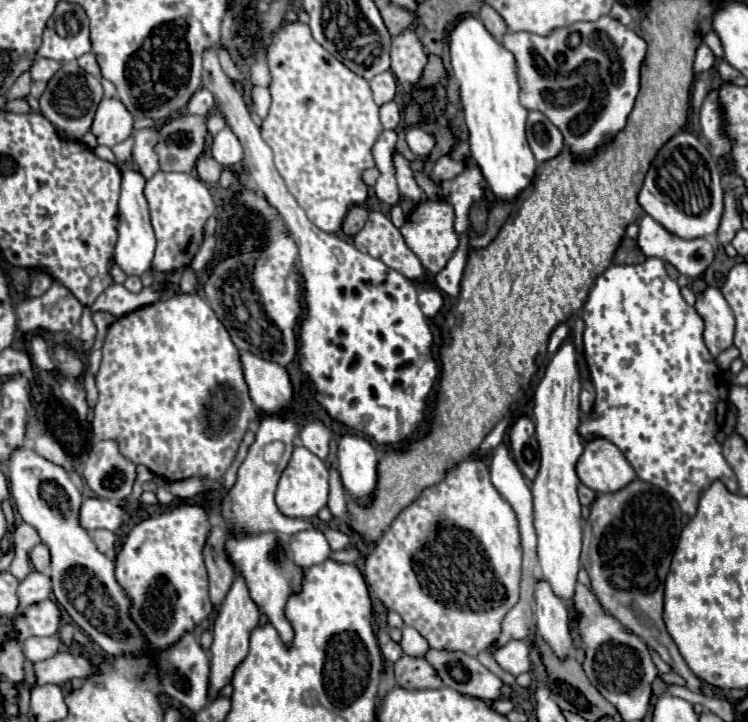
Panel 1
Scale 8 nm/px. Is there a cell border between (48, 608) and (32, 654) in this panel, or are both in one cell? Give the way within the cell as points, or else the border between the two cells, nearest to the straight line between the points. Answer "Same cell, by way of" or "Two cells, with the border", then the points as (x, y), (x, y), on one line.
Two cells, with the border (22, 642), (25, 642), (25, 639), (30, 639), (31, 637), (48, 637), (51, 635), (58, 634)

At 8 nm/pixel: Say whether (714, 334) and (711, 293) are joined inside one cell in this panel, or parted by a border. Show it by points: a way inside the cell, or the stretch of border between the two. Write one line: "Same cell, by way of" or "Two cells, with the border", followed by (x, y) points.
Same cell, by way of (710, 325), (723, 314)

